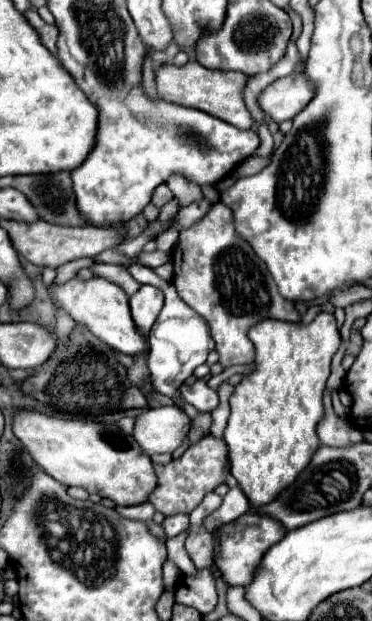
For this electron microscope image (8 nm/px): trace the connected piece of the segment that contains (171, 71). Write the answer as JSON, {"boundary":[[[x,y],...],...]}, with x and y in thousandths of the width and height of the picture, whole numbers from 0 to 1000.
{"boundary":[[[511,97],[495,106],[468,106],[452,100],[419,113],[419,135],[425,135],[430,158],[478,164],[489,171],[548,177],[634,206],[651,206],[651,209],[683,203],[683,190],[672,187],[672,180],[656,167],[656,151],[651,151],[661,132],[667,132],[667,122],[651,116],[565,113],[565,110],[548,110],[527,97]]]}

